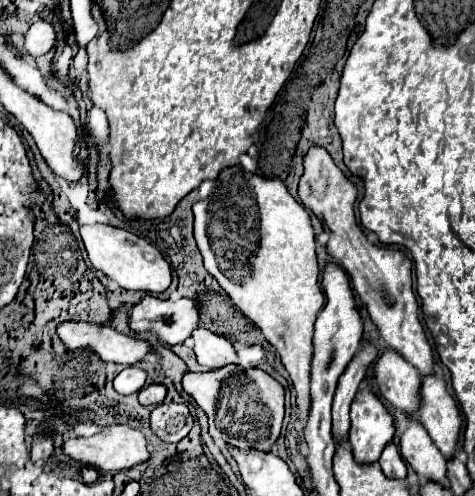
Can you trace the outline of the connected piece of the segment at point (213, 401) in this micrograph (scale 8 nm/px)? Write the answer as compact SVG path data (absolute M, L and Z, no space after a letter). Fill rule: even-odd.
M227 365L209 373L187 373L183 389L197 401L209 417L209 435L221 439L241 451L271 451L281 433L283 421L283 387L261 369L245 373L237 365Z

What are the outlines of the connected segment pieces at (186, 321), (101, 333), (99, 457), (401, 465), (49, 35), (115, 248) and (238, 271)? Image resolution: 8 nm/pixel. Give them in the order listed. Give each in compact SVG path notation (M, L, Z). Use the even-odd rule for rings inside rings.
M147 295L139 305L133 307L129 325L133 331L151 331L159 341L169 345L183 343L191 337L193 329L199 327L199 309L195 299L165 301Z
M67 321L67 323L59 325L57 333L67 349L89 347L103 361L111 361L111 363L135 365L151 353L153 353L153 357L157 357L157 353L145 339L123 335L109 325Z
M111 425L111 427L103 427L99 435L69 439L65 441L63 451L75 461L81 461L83 465L91 465L103 471L125 471L151 459L151 451L147 449L147 439L143 437L143 433L127 425Z
M389 443L383 453L381 453L381 459L379 459L379 465L383 469L383 473L387 477L393 477L393 479L405 479L407 475L407 465L399 453L399 447L395 443Z
M47 21L33 23L25 33L25 49L33 57L41 57L47 51L51 51L55 47L55 41L57 41L57 33L53 25Z
M81 225L81 237L91 265L101 273L105 273L109 279L113 279L123 289L145 293L163 293L169 289L173 281L171 265L161 255L161 251L155 249L151 243L147 243L143 237L109 225Z
M239 165L219 173L219 185L211 197L193 205L195 213L195 239L203 255L205 269L217 279L225 293L233 299L239 311L243 311L265 335L265 339L277 349L281 361L291 377L297 395L297 431L303 435L305 415L309 415L309 377L313 357L313 325L317 313L325 305L325 295L319 285L319 265L315 257L315 233L309 213L299 205L279 179L265 179L243 171Z

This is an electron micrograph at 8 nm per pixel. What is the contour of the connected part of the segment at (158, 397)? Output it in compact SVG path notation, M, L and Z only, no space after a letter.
M151 383L139 391L141 405L159 405L167 395L167 387L163 383Z

